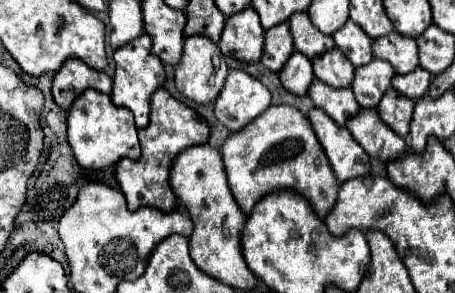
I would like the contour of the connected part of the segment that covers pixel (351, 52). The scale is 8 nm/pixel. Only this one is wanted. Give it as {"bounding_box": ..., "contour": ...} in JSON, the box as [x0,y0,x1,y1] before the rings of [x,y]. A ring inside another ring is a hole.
{"bounding_box":[333,22,373,66],"contour":[[[347,22],[341,30],[337,30],[333,34],[333,40],[337,44],[337,48],[345,54],[345,58],[355,66],[365,66],[373,60],[371,54],[371,38],[367,34],[363,34],[363,30],[355,24],[355,22]]]}

